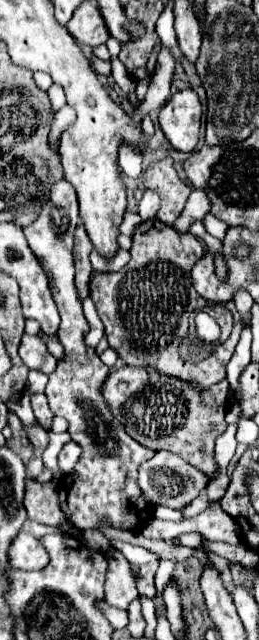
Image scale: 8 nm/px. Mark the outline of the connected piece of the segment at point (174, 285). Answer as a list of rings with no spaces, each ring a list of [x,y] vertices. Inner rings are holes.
[[[155,218],[141,222],[133,234],[129,264],[119,272],[95,272],[89,282],[89,298],[105,324],[109,348],[113,348],[127,366],[151,366],[159,374],[169,374],[183,382],[199,382],[199,388],[207,390],[225,378],[225,366],[235,352],[243,324],[238,313],[227,344],[213,346],[201,362],[185,362],[179,354],[178,345],[189,330],[189,316],[209,304],[195,292],[189,278],[189,270],[193,262],[201,258],[203,246],[193,234],[189,234],[189,238],[181,236],[173,226],[157,222]],[[165,336],[172,340],[166,346]]]

